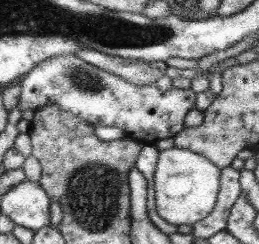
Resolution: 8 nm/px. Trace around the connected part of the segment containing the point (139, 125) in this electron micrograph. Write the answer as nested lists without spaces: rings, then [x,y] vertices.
[[[58,55],[51,59],[45,59],[33,67],[20,81],[21,91],[18,105],[22,113],[28,109],[37,111],[46,105],[57,104],[65,111],[78,115],[92,126],[118,127],[127,133],[127,138],[143,144],[153,144],[159,139],[174,137],[176,133],[185,128],[183,119],[185,119],[187,112],[196,105],[196,93],[191,88],[177,89],[172,87],[163,91],[157,88],[155,83],[135,85],[114,73],[103,71],[83,61],[78,55]]]

